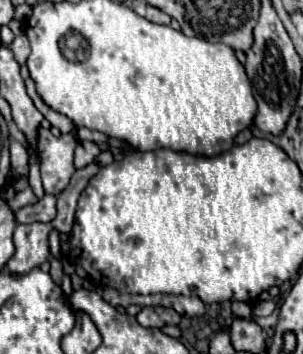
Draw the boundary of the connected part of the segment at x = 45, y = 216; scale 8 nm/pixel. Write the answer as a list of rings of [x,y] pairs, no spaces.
[[[46,194],[34,206],[26,206],[24,210],[16,212],[16,220],[20,224],[24,224],[24,222],[52,222],[54,218],[56,218],[56,198],[52,194]]]

